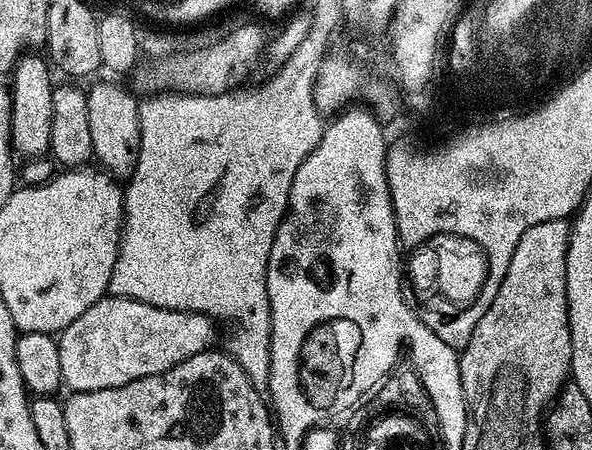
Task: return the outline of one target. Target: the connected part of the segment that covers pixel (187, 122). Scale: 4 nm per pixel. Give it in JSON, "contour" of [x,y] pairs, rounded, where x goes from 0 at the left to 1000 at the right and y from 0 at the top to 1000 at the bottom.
{"contour":[[[478,144],[470,162],[448,182],[438,182],[429,189],[424,202],[400,202],[390,198],[378,202],[372,211],[309,211],[306,207],[260,207],[252,216],[242,218],[235,227],[236,242],[236,349],[230,358],[230,376],[216,393],[220,409],[209,416],[209,502],[206,509],[206,533],[199,547],[199,569],[196,571],[196,589],[189,598],[189,616],[186,618],[186,656],[201,656],[204,664],[228,664],[230,669],[243,669],[250,678],[264,678],[277,687],[291,687],[292,691],[329,691],[340,700],[350,700],[351,707],[373,713],[383,709],[389,718],[402,718],[395,727],[395,738],[389,744],[387,787],[400,798],[405,820],[412,820],[412,829],[426,847],[426,856],[432,867],[449,873],[456,867],[456,662],[449,649],[449,600],[453,598],[453,571],[459,562],[459,536],[466,527],[466,509],[476,496],[476,484],[483,478],[483,458],[490,453],[490,422],[493,420],[493,402],[500,393],[500,376],[507,376],[507,367],[515,358],[534,331],[534,322],[541,313],[547,289],[547,264],[537,244],[534,224],[530,222],[530,196],[524,189],[524,176],[532,182],[537,178],[537,164],[530,158],[530,149],[486,149]]]}

